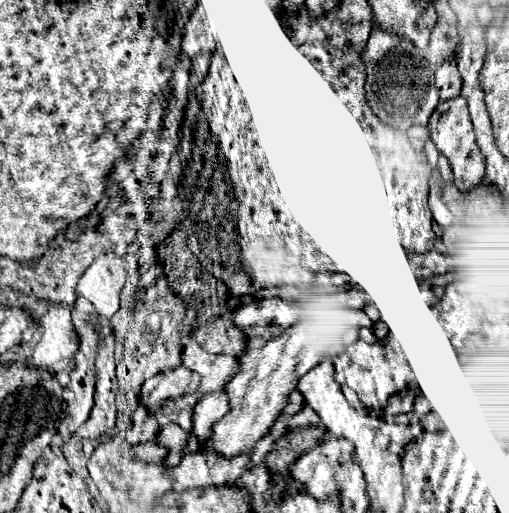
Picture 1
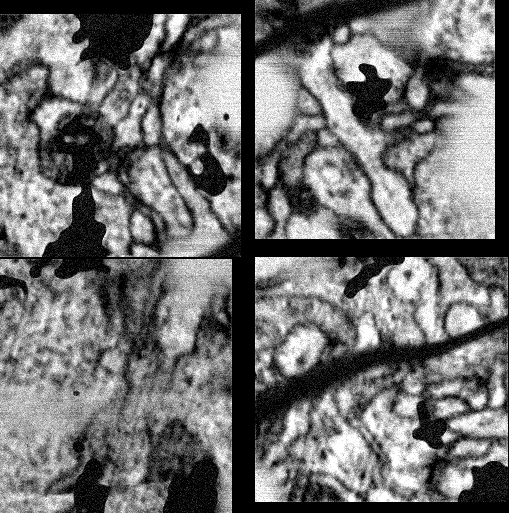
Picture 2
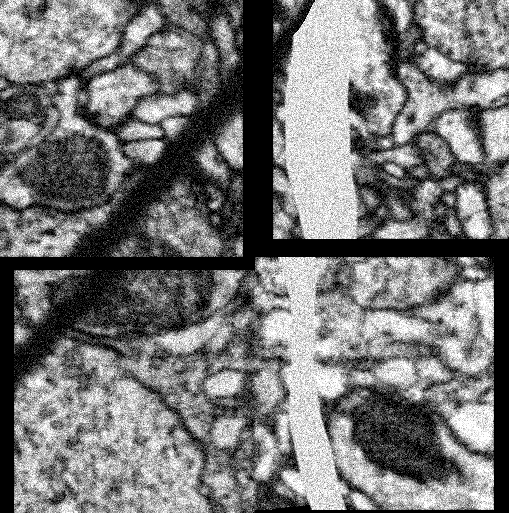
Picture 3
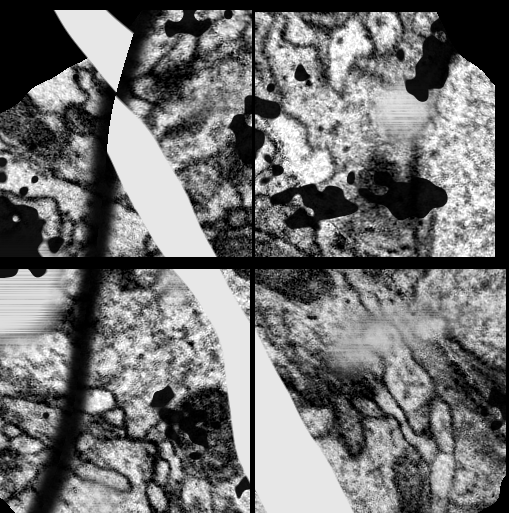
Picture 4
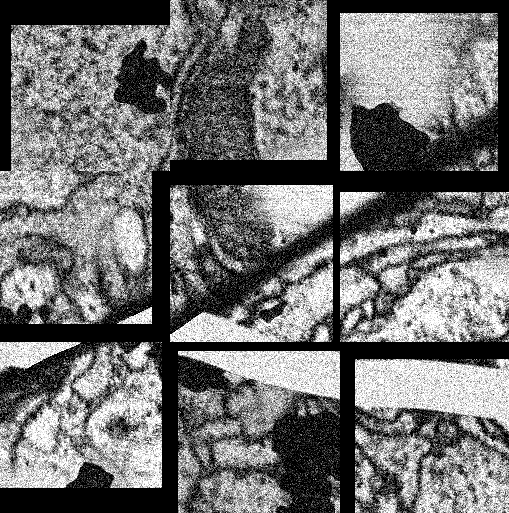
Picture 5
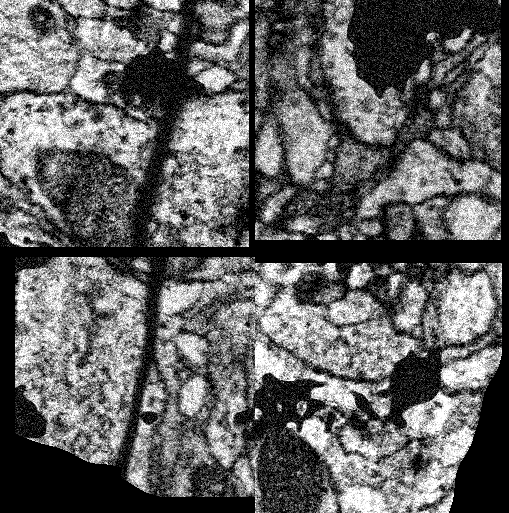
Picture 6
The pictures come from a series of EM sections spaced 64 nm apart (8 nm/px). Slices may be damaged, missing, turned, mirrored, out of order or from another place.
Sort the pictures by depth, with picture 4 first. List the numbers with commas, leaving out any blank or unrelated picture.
4, 2, 1, 5, 3, 6

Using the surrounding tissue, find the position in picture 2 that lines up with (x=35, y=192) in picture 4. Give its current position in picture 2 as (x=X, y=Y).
(x=392, y=184)

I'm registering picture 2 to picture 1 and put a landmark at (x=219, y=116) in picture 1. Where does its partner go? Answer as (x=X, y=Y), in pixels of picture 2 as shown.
(x=198, y=382)

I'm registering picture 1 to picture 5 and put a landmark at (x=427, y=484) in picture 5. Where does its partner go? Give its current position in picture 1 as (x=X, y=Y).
(x=411, y=466)

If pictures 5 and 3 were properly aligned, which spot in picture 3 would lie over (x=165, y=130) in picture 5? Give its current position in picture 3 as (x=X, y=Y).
(x=84, y=369)

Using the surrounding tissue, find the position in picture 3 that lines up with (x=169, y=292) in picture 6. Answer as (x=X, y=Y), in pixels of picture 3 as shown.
(x=178, y=339)

